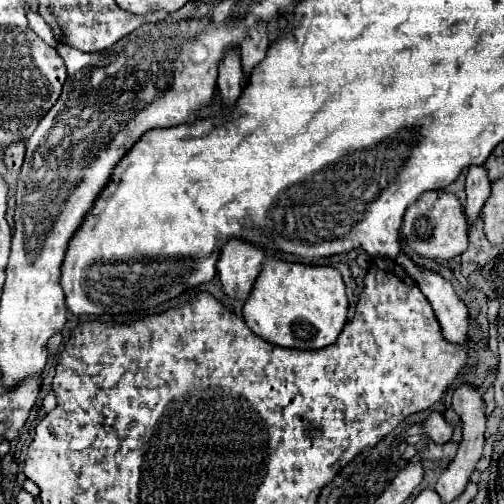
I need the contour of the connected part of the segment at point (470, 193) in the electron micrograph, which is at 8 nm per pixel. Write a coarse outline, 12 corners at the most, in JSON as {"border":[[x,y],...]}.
{"border":[[469,166],[465,214],[479,218],[489,198],[487,168]]}

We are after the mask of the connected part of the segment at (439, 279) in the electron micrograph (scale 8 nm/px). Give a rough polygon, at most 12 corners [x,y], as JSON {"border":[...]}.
{"border":[[405,252],[395,262],[431,302],[453,344],[467,338],[467,306],[437,272],[421,270]]}

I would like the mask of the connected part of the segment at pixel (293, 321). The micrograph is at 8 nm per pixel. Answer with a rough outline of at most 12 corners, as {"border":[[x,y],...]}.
{"border":[[269,256],[243,304],[263,340],[333,344],[347,294],[333,266]]}

